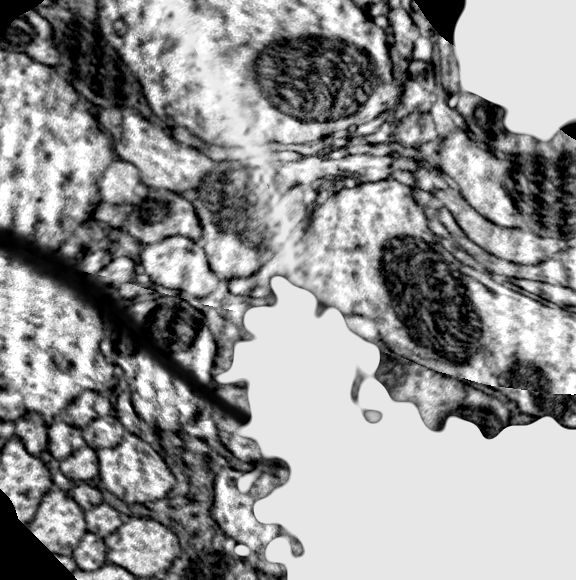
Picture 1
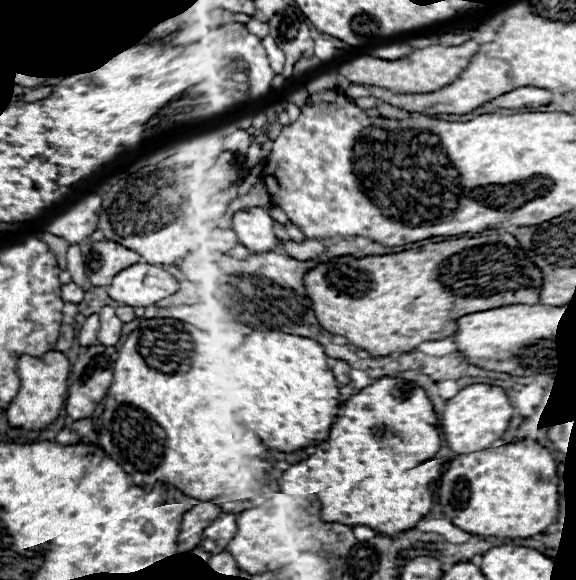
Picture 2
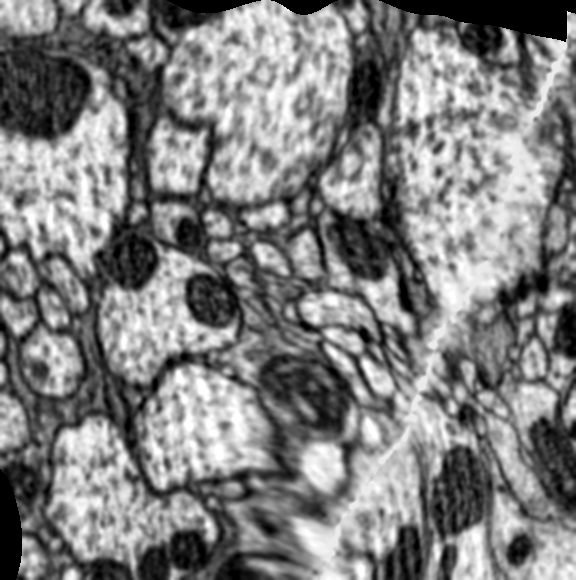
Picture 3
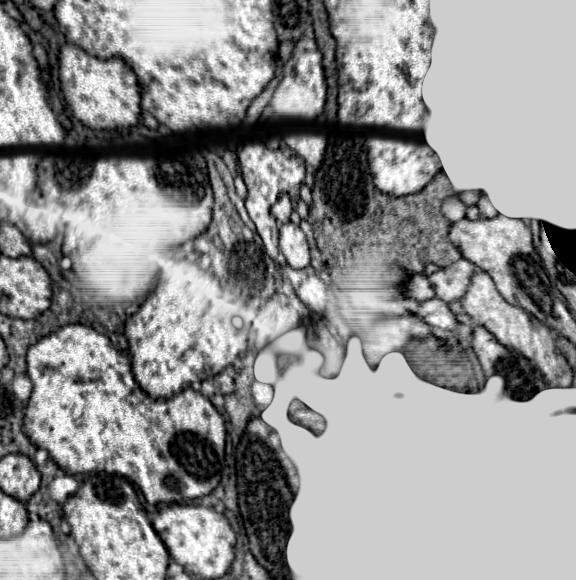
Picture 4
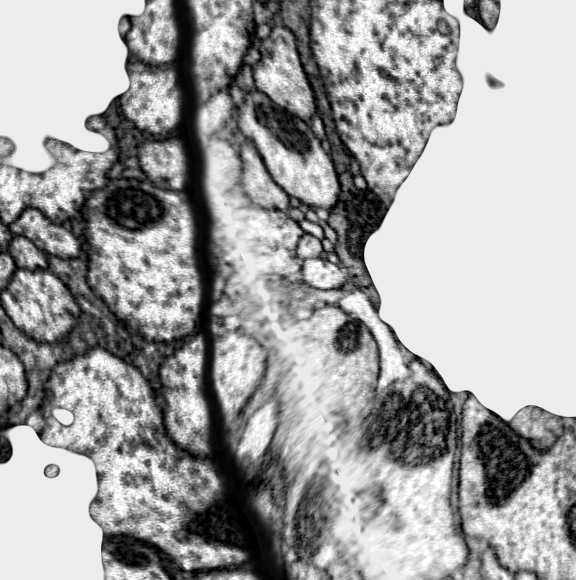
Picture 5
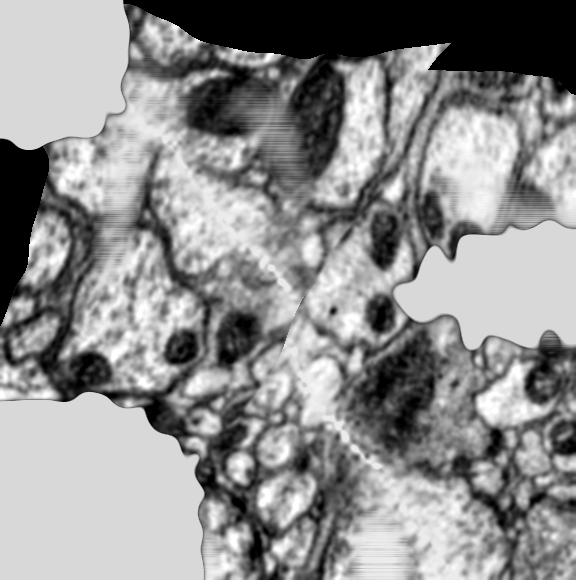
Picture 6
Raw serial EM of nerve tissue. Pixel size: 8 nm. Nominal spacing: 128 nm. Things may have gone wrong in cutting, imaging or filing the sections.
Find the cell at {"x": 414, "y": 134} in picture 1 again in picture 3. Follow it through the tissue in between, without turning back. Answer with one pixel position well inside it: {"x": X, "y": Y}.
{"x": 533, "y": 360}

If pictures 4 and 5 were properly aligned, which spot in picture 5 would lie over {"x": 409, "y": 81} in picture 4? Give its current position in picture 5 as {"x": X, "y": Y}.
{"x": 408, "y": 104}

